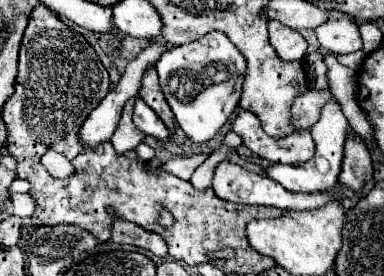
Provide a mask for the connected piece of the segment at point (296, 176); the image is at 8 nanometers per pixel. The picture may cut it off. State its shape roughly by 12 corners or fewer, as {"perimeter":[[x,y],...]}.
{"perimeter":[[333,100],[311,126],[315,154],[273,164],[267,176],[293,192],[339,182],[347,118]]}

